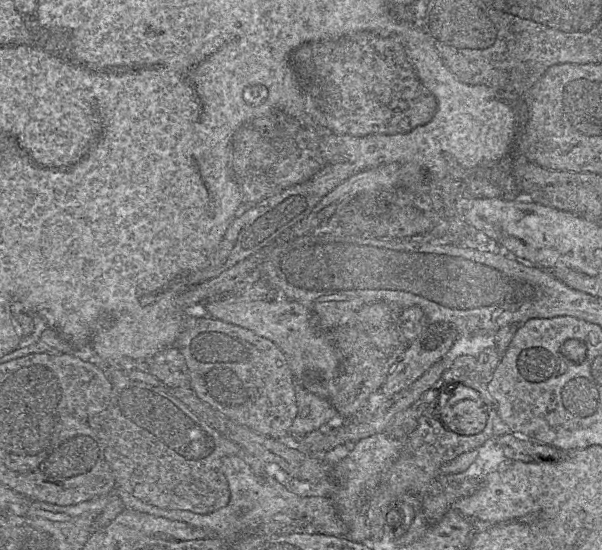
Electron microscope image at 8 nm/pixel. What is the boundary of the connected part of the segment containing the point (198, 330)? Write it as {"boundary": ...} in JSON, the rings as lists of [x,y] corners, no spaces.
{"boundary":[[[196,315],[188,318],[175,345],[185,359],[190,387],[202,401],[233,422],[257,433],[274,439],[287,436],[298,413],[294,377],[285,355],[272,341],[209,315]]]}

